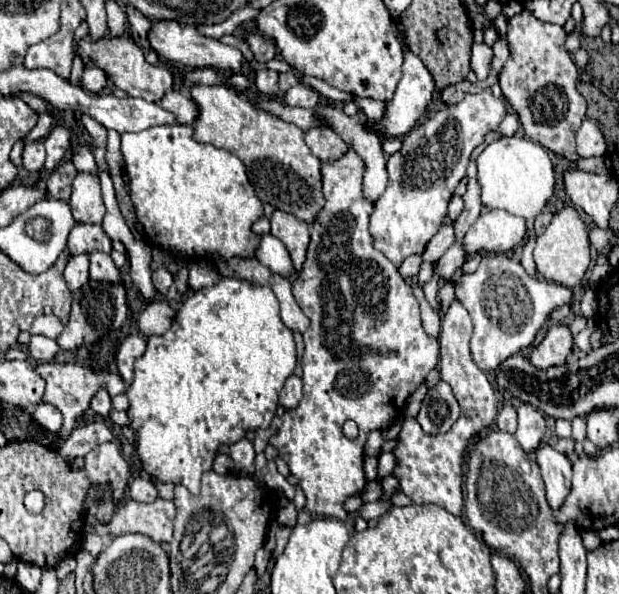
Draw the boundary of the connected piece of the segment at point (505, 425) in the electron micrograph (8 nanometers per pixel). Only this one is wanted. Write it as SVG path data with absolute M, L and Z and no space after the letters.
M504 405L502 411L496 417L496 425L500 431L514 433L516 431L516 407L514 405Z

